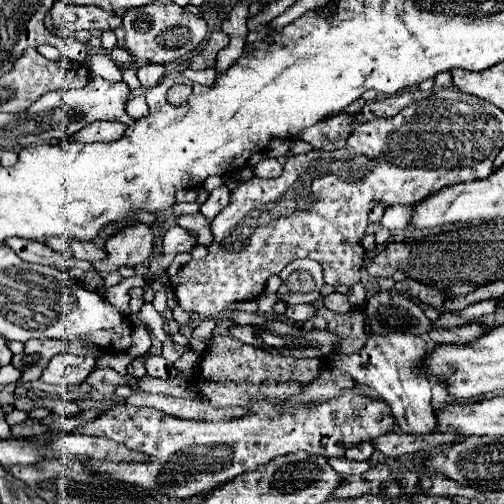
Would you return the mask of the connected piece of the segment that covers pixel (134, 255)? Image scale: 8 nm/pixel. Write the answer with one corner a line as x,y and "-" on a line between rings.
134,224
120,230
106,242
106,258
94,262
94,268
100,274
116,272
122,266
144,264
152,256
152,228
146,224

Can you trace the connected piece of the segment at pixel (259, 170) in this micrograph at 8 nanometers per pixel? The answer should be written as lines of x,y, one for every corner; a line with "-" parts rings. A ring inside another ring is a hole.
264,158
254,166
254,174
258,178
278,178
282,174
282,164
276,158

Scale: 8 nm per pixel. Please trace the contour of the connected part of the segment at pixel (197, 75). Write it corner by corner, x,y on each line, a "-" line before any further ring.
210,66
206,70
198,70
198,72
186,68
184,76
190,78
190,80
194,80
194,82
198,82
198,84
202,84
202,86
212,86
214,78
216,78
216,66

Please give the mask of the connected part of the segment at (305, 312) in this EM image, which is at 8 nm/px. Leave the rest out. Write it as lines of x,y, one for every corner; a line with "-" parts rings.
298,304
298,306
288,306
286,308
286,312
284,312
284,316
286,316
286,320
290,320
290,322
304,322
306,318
310,318
310,316
314,316
314,306
310,304

